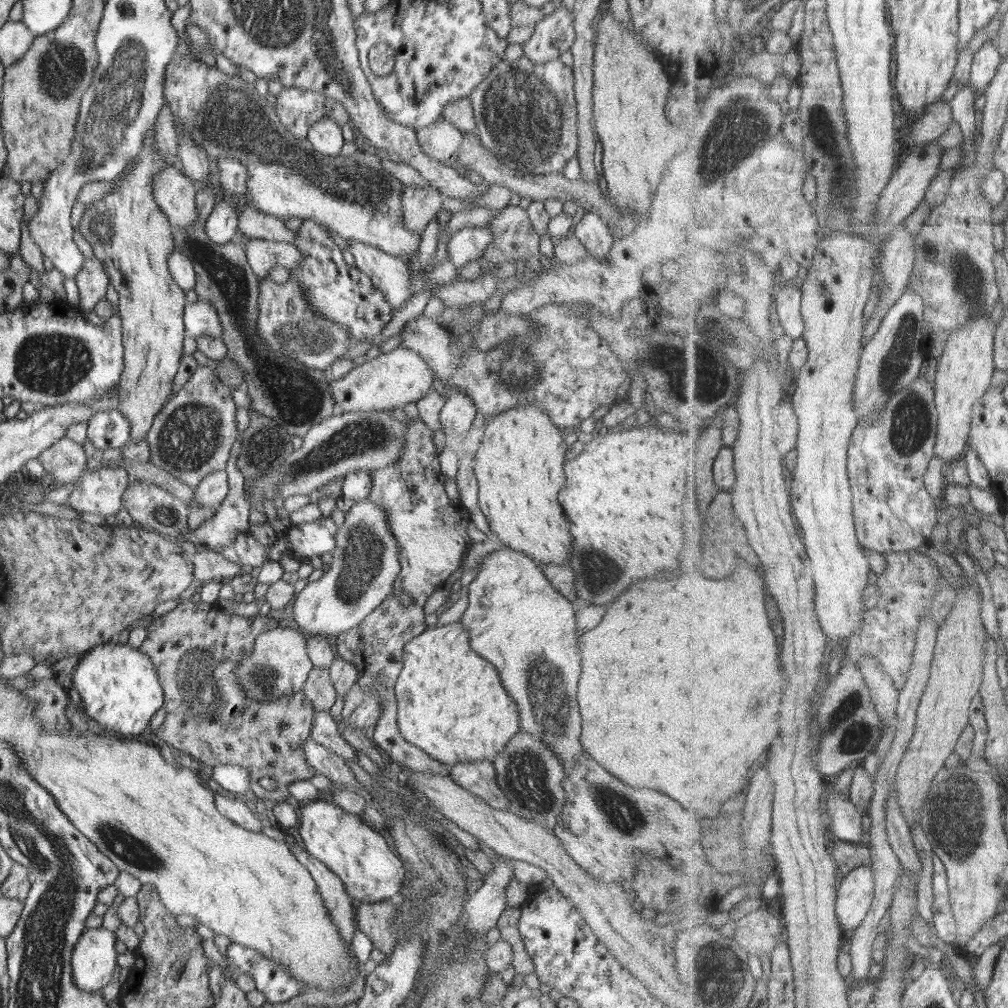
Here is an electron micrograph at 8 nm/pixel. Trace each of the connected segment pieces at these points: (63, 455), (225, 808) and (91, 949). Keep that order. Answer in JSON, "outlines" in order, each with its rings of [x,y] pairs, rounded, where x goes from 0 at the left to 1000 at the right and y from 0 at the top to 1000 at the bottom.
{"outlines":[[[[62,435],[48,443],[38,452],[38,456],[51,469],[55,469],[66,478],[77,476],[87,462],[87,454],[81,441]]],[[[213,787],[212,798],[214,802],[224,811],[228,812],[230,815],[236,819],[242,820],[245,824],[258,825],[260,822],[260,816],[258,813],[252,809],[252,803],[250,803],[244,793],[234,792],[234,790],[228,790],[224,788]]],[[[103,921],[84,922],[70,948],[72,975],[79,982],[99,983],[115,960],[116,930]]]]}

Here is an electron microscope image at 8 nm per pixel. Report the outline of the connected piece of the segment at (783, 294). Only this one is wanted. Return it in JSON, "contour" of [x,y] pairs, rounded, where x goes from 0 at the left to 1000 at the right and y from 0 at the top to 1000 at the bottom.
{"contour":[[[785,281],[780,286],[771,287],[772,311],[774,321],[782,332],[791,336],[798,334],[801,328],[801,317],[797,311],[799,288]]]}

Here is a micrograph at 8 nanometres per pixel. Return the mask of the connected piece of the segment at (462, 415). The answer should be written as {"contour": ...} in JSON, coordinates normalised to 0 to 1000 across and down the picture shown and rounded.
{"contour":[[[441,384],[444,398],[437,408],[438,427],[441,431],[461,431],[469,422],[473,407],[468,396],[448,384]]]}

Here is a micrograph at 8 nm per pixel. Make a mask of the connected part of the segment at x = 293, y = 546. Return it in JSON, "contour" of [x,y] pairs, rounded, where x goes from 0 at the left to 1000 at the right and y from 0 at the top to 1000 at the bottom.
{"contour":[[[318,513],[300,520],[291,520],[282,531],[287,538],[286,550],[293,552],[298,558],[317,553],[321,549],[330,549],[335,523],[328,513]]]}

